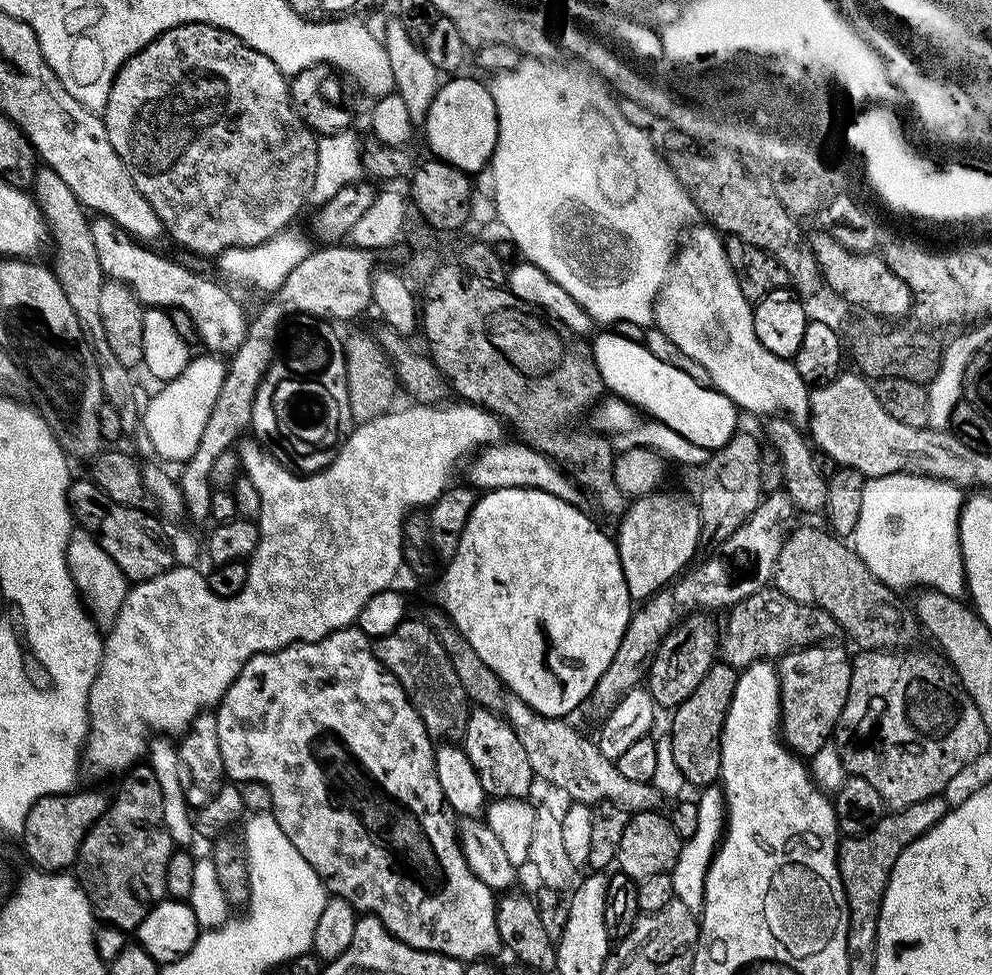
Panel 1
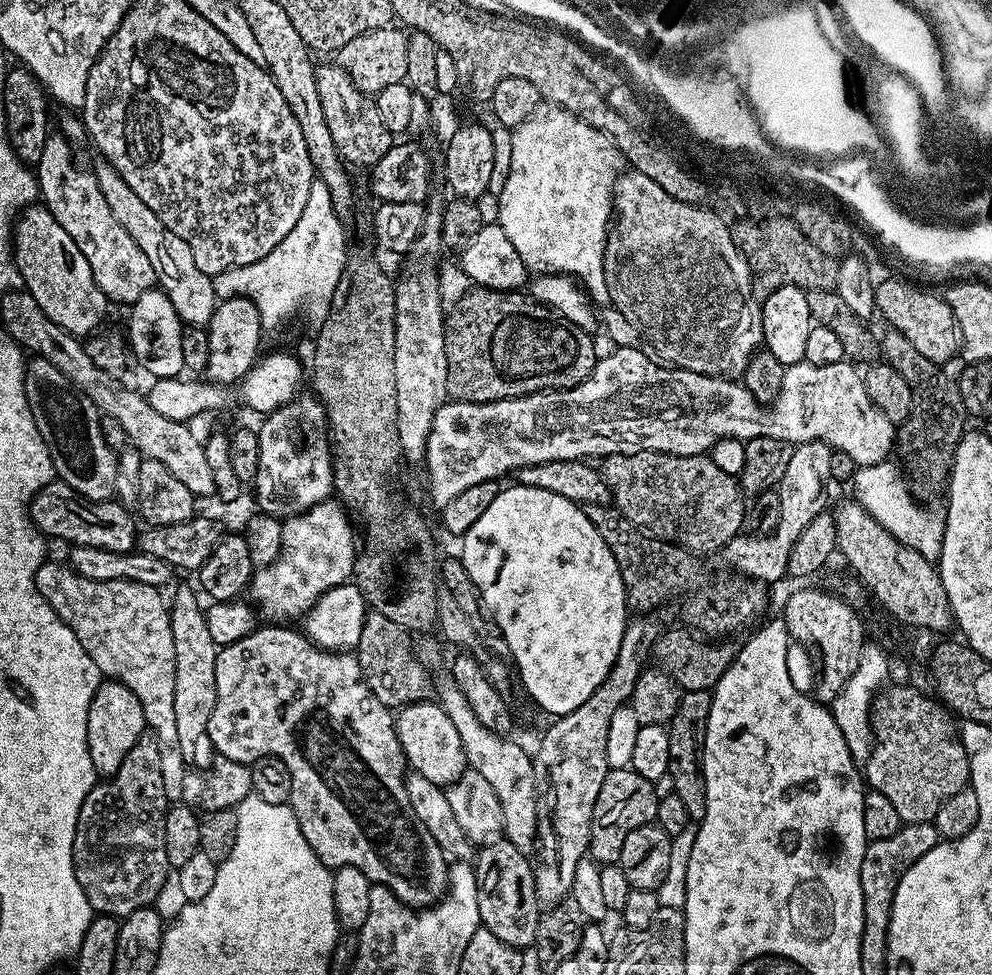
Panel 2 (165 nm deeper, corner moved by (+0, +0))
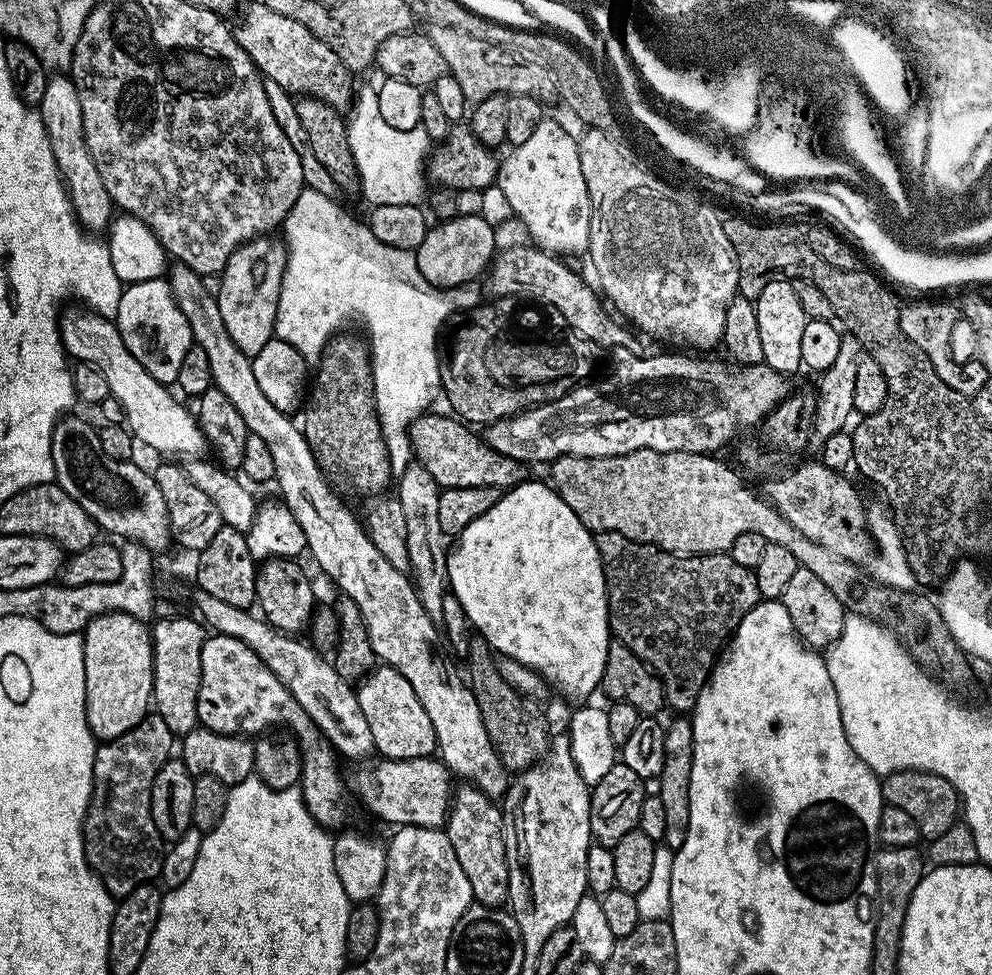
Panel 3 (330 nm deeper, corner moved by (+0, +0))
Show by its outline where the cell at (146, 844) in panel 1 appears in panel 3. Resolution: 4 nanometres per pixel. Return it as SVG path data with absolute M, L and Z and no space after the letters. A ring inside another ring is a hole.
M147 714L132 730L96 749L92 801L84 816L84 856L113 898L130 894L130 890L159 877L166 848L154 826L150 794L158 770L173 752L170 726L155 714Z

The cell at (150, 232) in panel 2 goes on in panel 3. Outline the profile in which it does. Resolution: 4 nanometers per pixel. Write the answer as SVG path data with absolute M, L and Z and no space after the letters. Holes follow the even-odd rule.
M176 262L171 265L166 279L172 287L178 310L182 310L190 326L194 343L206 350L214 387L234 402L234 410L242 414L242 422L246 422L249 433L266 442L266 450L270 450L270 458L274 458L275 487L280 487L283 504L294 514L298 526L302 526L302 534L306 534L307 555L312 555L317 566L344 591L341 593L358 606L377 661L398 670L398 674L414 686L414 694L418 694L418 702L422 702L422 710L426 710L434 726L439 759L444 761L453 777L460 779L461 776L461 781L471 782L488 797L503 797L508 791L510 773L498 758L490 734L486 734L482 710L478 710L471 687L463 679L460 681L436 653L438 624L426 614L415 583L401 569L390 566L390 562L382 558L357 513L355 516L332 493L329 477L316 463L316 456L297 421L295 424L291 415L280 413L263 394L254 376L251 359L237 346L234 338L230 338L230 330L226 330L226 322L222 322L222 310L215 295L206 290L204 277L190 270L190 266Z

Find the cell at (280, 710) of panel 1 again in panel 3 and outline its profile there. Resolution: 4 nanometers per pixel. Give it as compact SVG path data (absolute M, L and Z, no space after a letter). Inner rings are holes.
M219 634L207 637L202 646L202 678L198 686L198 724L199 727L209 728L218 734L243 734L249 738L271 729L273 726L283 726L295 736L300 753L302 754L302 774L298 785L300 793L304 796L304 805L310 810L310 814L320 827L336 830L340 823L348 816L348 796L350 800L350 788L340 777L340 768L336 765L338 753L331 742L318 730L318 726L298 706L298 702L286 690L286 686L275 674L238 638L230 638Z

